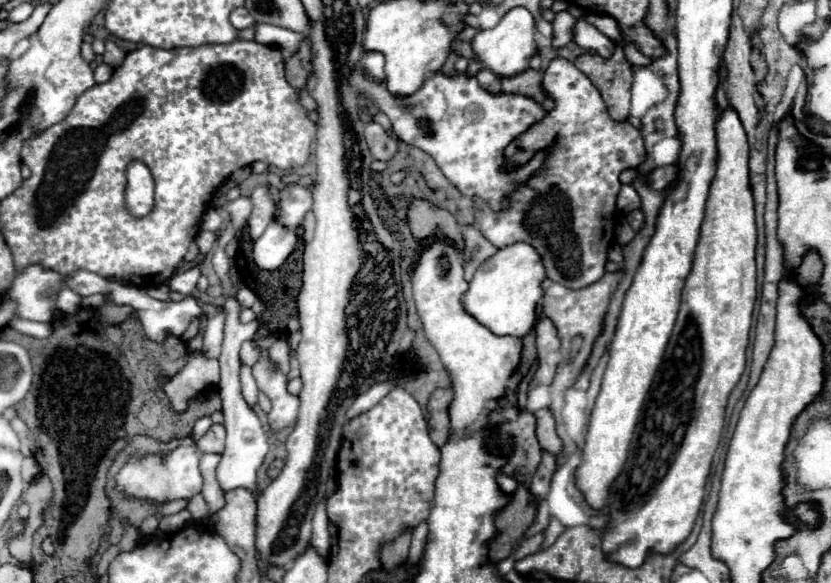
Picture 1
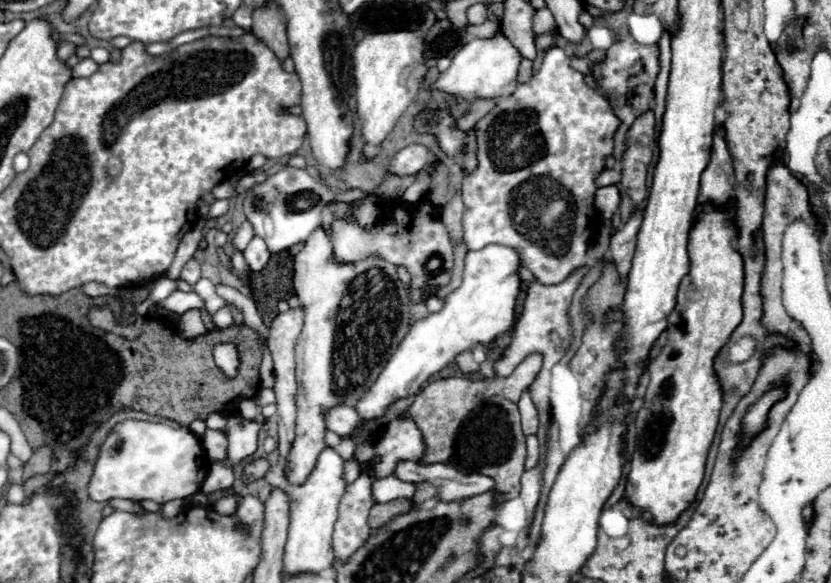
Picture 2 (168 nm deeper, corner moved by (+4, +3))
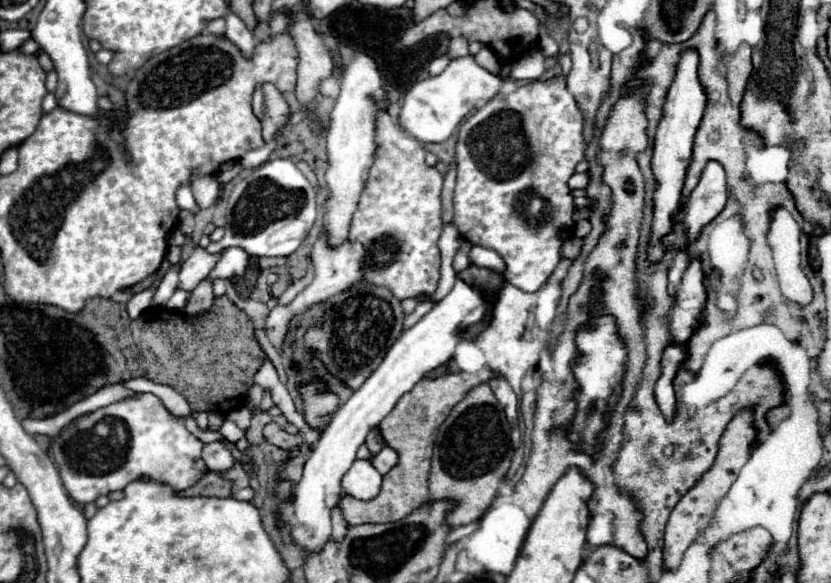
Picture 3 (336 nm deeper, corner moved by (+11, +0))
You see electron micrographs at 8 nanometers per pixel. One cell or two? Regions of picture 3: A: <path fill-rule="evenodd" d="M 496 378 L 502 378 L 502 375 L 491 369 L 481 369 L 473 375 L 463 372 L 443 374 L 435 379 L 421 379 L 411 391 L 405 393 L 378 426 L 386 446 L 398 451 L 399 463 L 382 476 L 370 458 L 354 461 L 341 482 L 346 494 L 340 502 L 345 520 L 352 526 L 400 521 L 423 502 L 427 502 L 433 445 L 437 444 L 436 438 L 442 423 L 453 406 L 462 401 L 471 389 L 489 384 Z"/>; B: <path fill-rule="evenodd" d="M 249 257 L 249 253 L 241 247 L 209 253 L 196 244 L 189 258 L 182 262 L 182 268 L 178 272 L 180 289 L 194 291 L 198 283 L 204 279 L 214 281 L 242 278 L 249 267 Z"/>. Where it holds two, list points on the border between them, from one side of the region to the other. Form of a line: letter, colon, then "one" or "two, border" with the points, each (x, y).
A: two, border (383, 476), (380, 491), (370, 500), (360, 500), (349, 494), (346, 495)
B: two, border (222, 252), (214, 267), (208, 273), (207, 276), (209, 278)

